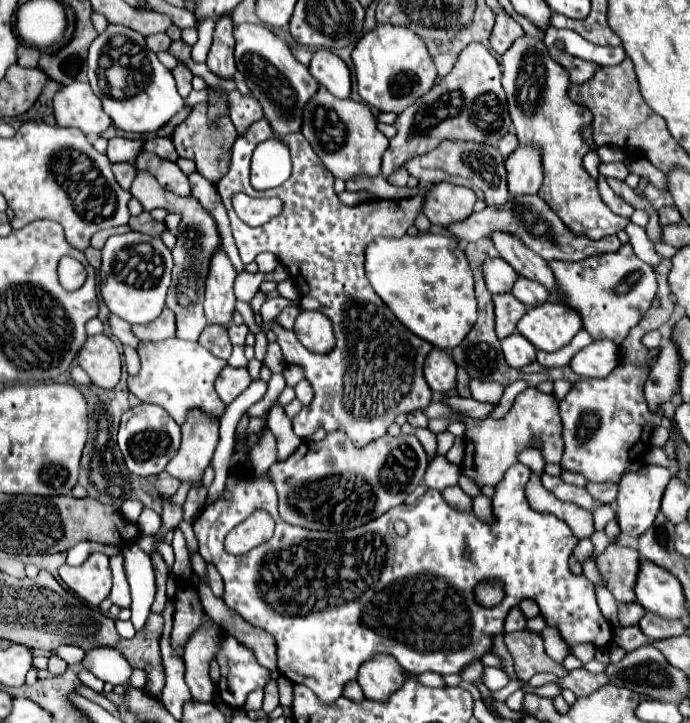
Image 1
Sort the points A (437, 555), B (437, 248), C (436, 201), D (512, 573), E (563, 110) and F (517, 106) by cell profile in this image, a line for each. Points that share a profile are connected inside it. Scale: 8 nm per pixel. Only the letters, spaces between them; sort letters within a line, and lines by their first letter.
A D
B
C
E F

